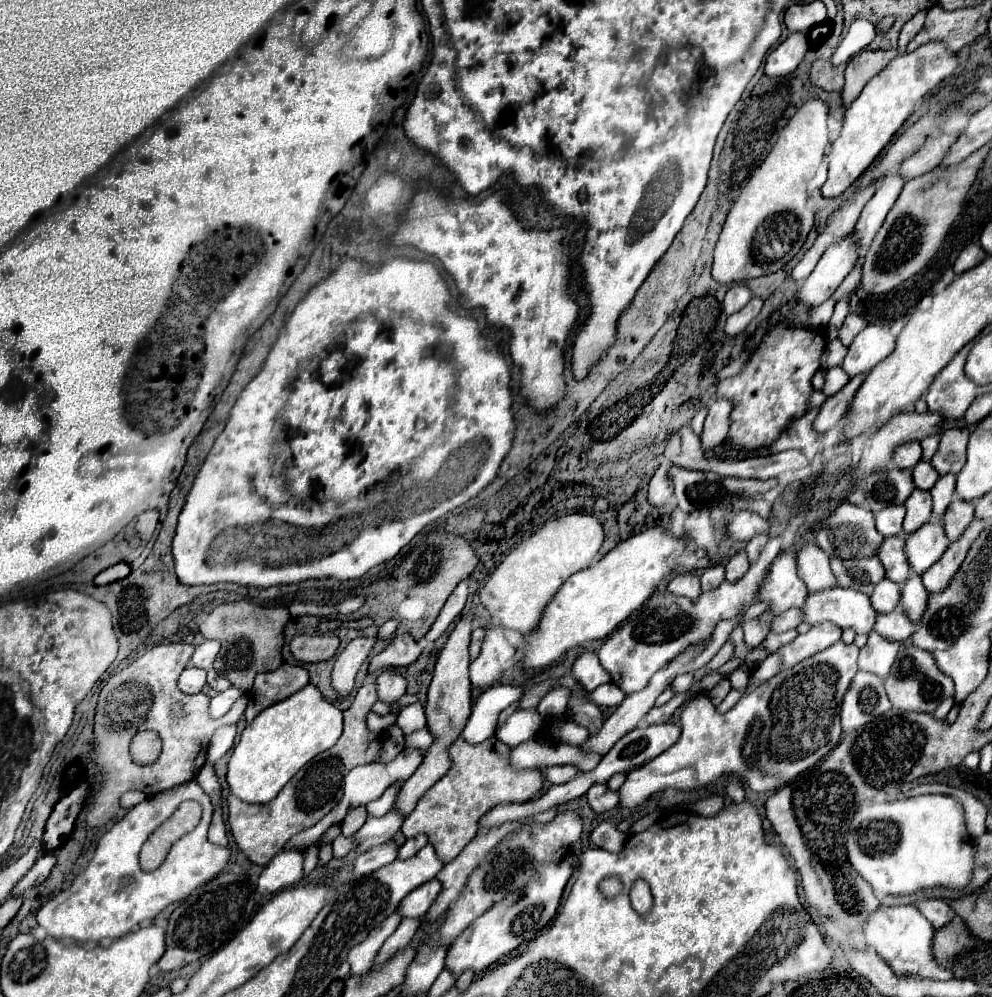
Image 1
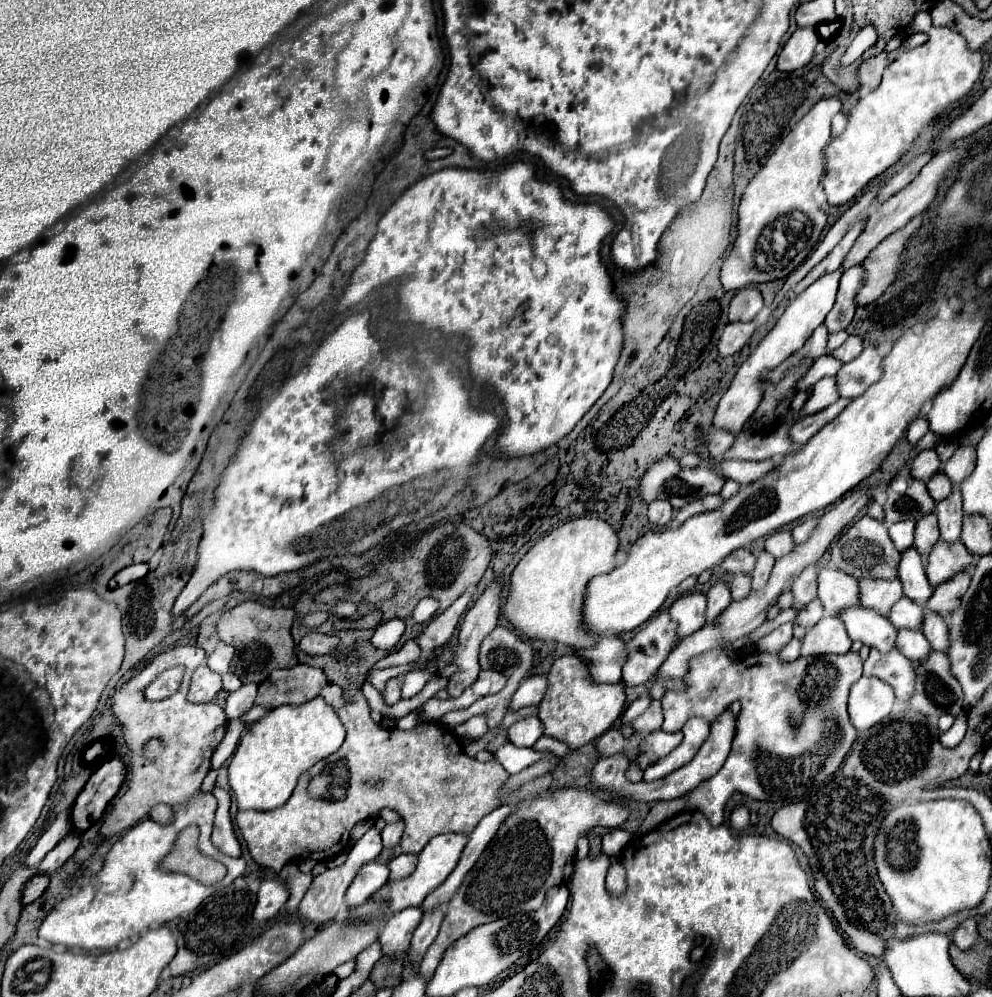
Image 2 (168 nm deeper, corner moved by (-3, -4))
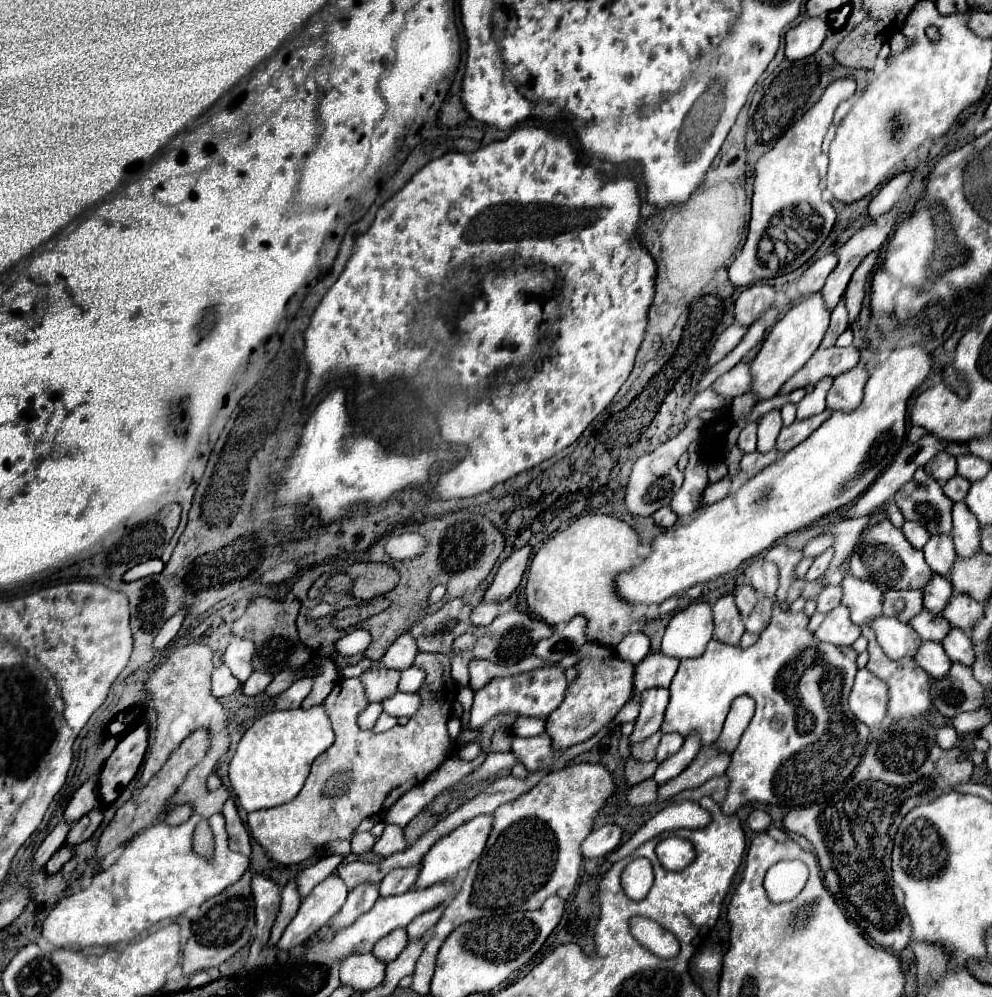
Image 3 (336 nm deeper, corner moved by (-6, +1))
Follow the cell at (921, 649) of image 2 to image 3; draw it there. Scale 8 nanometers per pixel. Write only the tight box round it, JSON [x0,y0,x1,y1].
[914,641,952,679]

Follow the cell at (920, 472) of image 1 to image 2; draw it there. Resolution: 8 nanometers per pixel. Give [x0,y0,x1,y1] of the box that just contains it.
[927,472,953,502]

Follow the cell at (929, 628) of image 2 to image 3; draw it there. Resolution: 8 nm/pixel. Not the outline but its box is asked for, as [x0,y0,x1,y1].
[942,627,974,665]

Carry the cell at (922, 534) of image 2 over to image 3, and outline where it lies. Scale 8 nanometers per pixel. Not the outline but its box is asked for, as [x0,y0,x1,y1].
[924,535,956,575]

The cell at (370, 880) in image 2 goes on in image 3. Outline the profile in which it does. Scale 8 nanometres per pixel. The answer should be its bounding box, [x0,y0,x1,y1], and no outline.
[330,883,380,931]

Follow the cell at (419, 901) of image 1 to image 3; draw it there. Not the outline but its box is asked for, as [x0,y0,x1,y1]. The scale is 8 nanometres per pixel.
[372,929,408,963]

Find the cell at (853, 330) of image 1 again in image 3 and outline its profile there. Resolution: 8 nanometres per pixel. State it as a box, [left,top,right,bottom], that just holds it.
[778,345,860,395]

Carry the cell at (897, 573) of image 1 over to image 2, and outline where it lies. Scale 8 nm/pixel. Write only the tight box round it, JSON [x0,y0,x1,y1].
[899,548,933,604]

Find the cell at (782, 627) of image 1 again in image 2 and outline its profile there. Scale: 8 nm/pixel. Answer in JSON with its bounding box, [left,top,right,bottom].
[795,598,825,628]

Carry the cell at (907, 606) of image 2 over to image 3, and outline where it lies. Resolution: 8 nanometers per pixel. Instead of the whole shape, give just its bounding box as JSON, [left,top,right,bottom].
[908,609,950,641]

